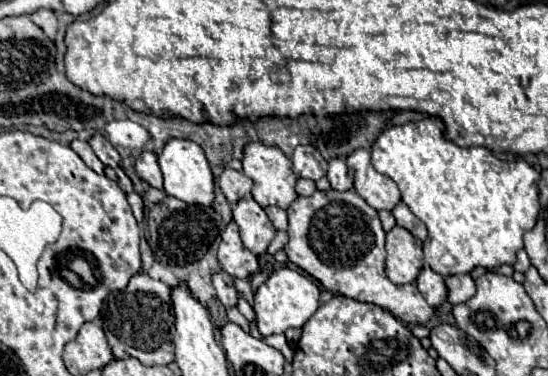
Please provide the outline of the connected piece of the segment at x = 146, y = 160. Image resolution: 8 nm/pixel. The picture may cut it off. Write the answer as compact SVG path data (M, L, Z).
M143 152L137 162L135 171L139 178L149 182L153 188L163 189L163 175L159 167L157 156L153 152Z

